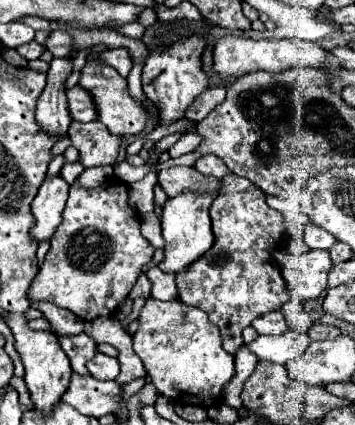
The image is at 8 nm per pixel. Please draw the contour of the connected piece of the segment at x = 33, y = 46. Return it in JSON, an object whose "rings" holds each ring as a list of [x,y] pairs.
{"rings":[[[32,40],[32,42],[28,42],[28,44],[22,44],[20,50],[18,50],[18,54],[24,56],[26,60],[36,60],[36,58],[42,56],[42,52],[44,52],[44,46],[38,44],[36,40]]]}

